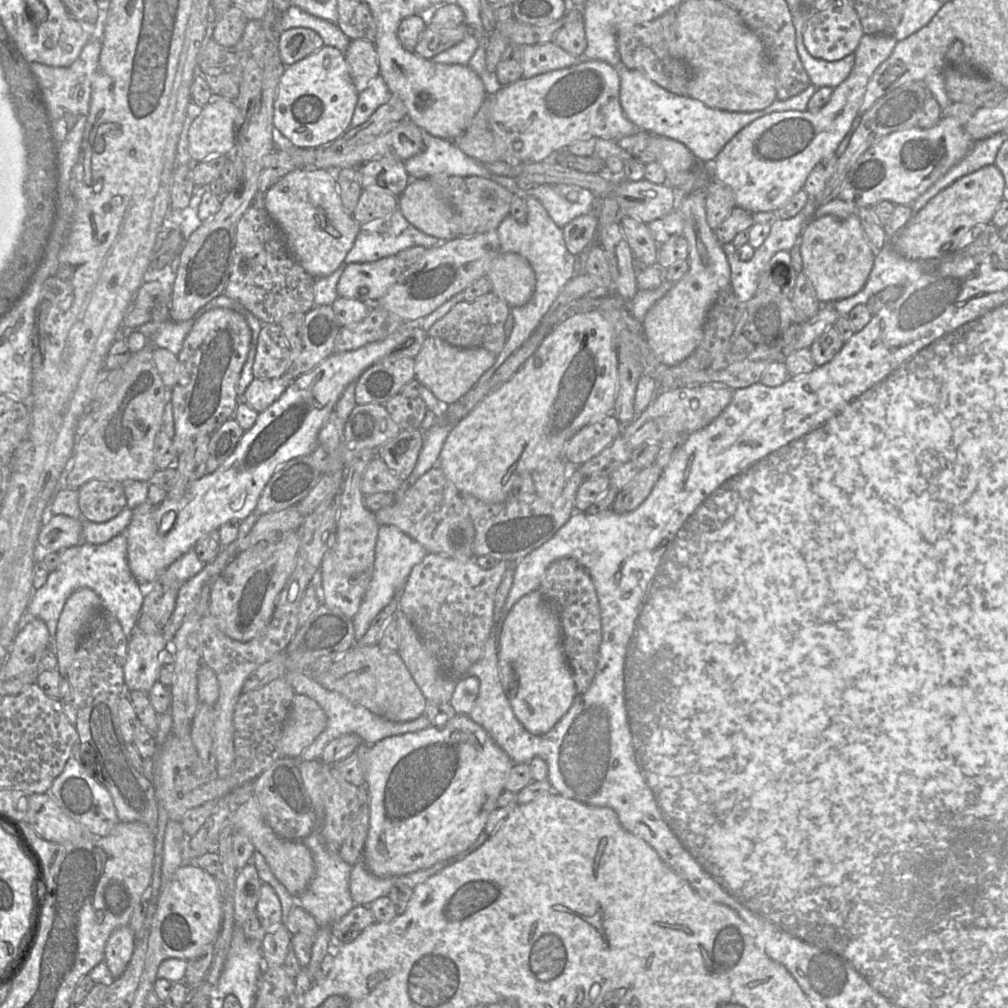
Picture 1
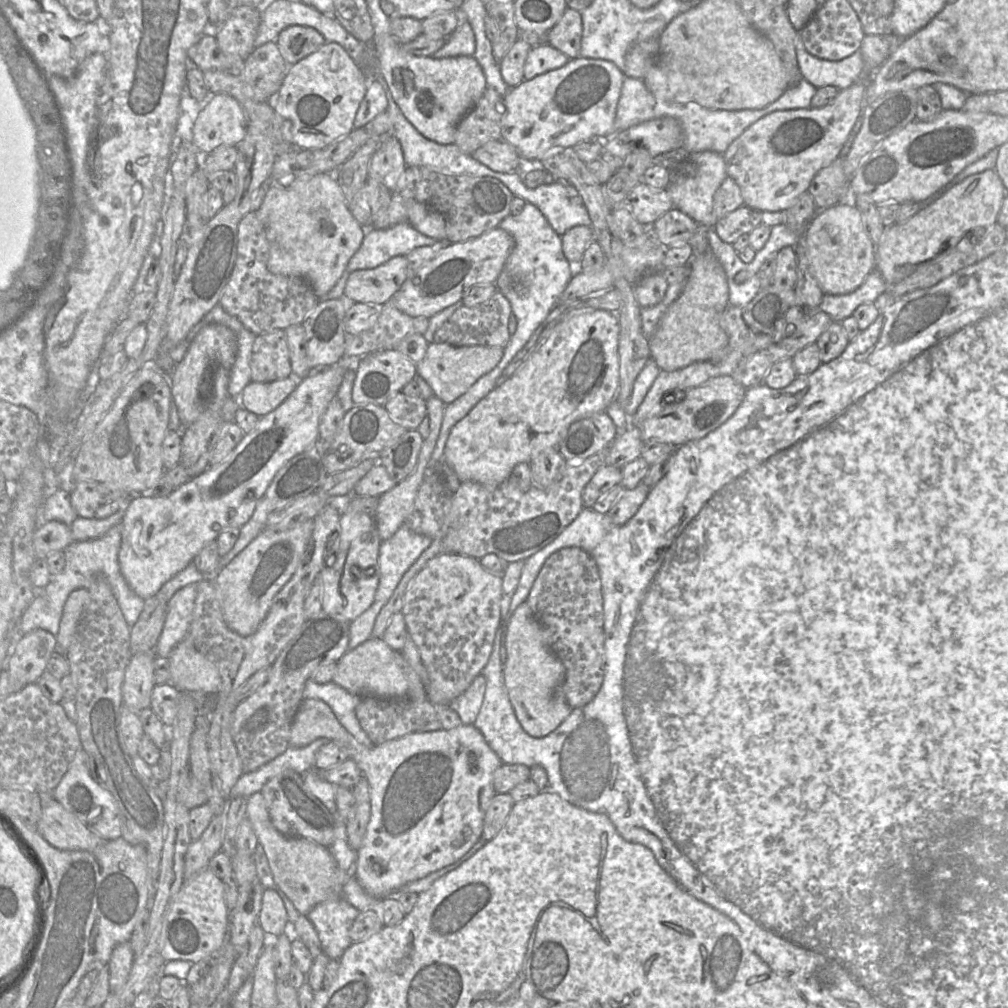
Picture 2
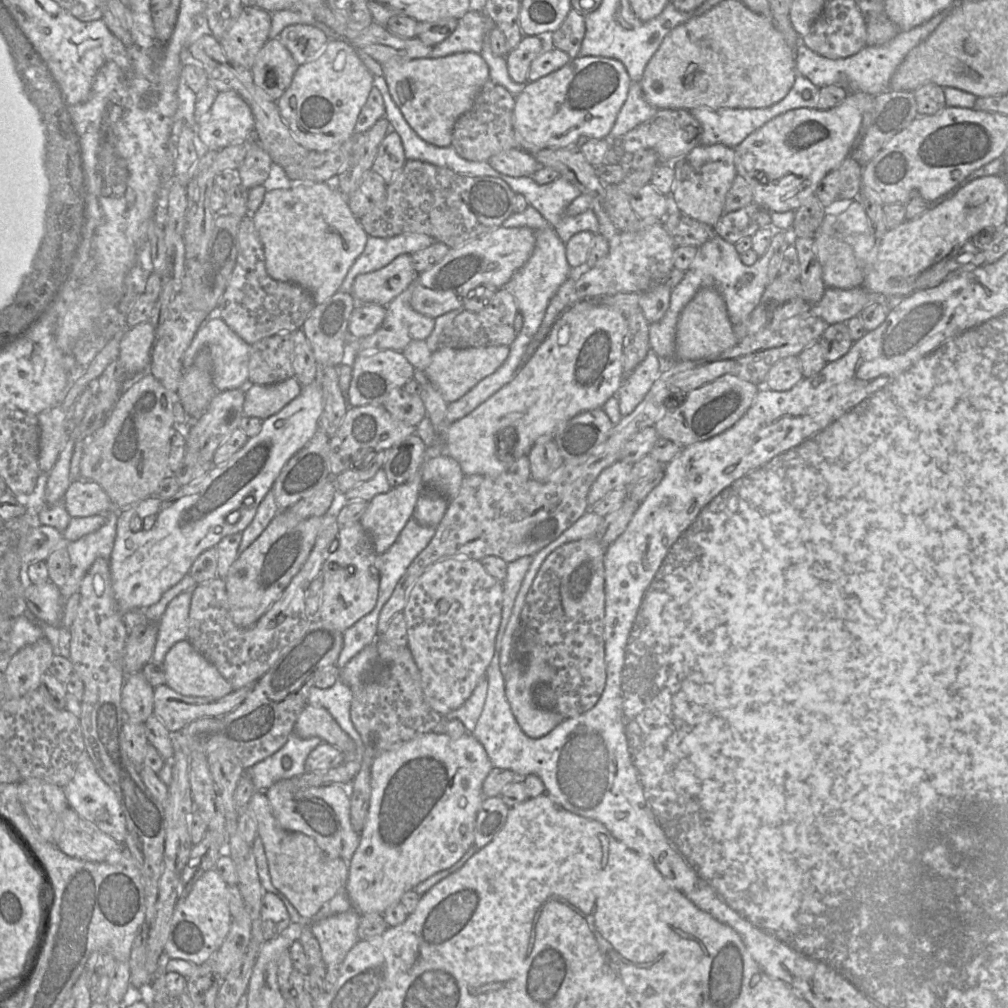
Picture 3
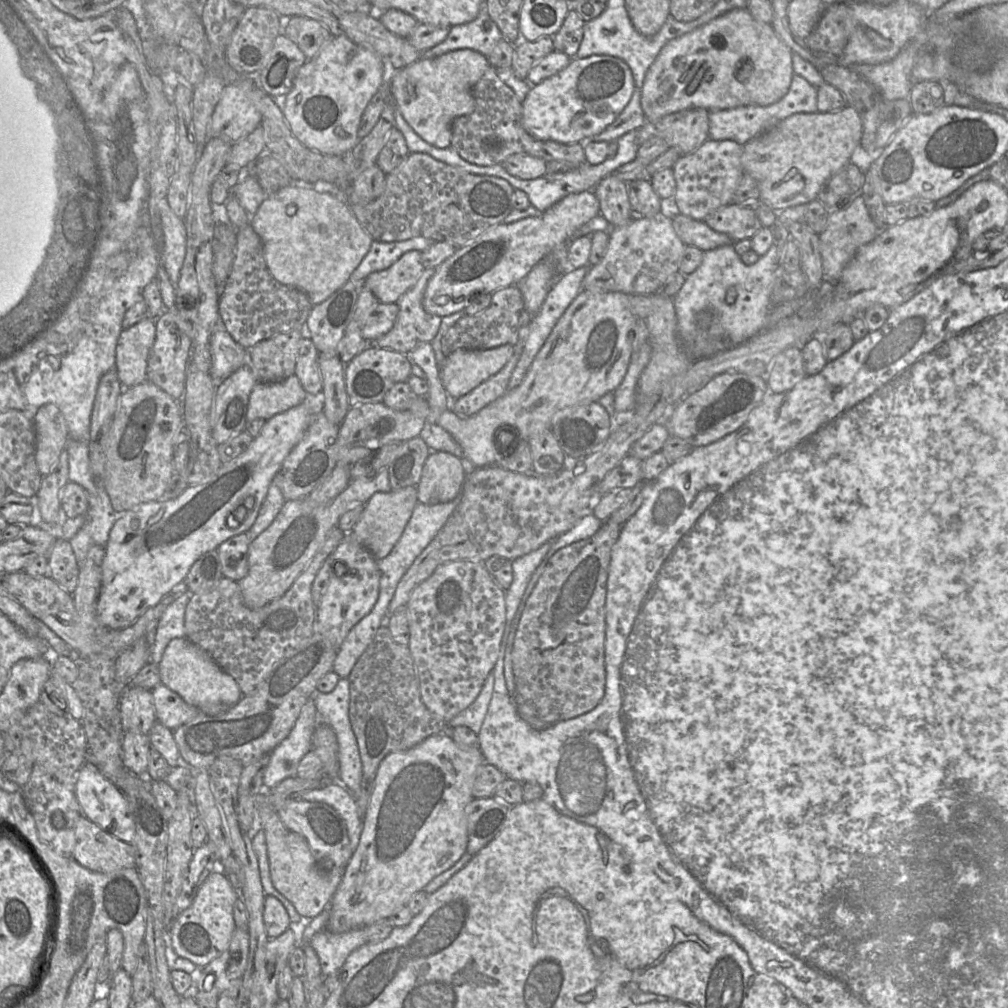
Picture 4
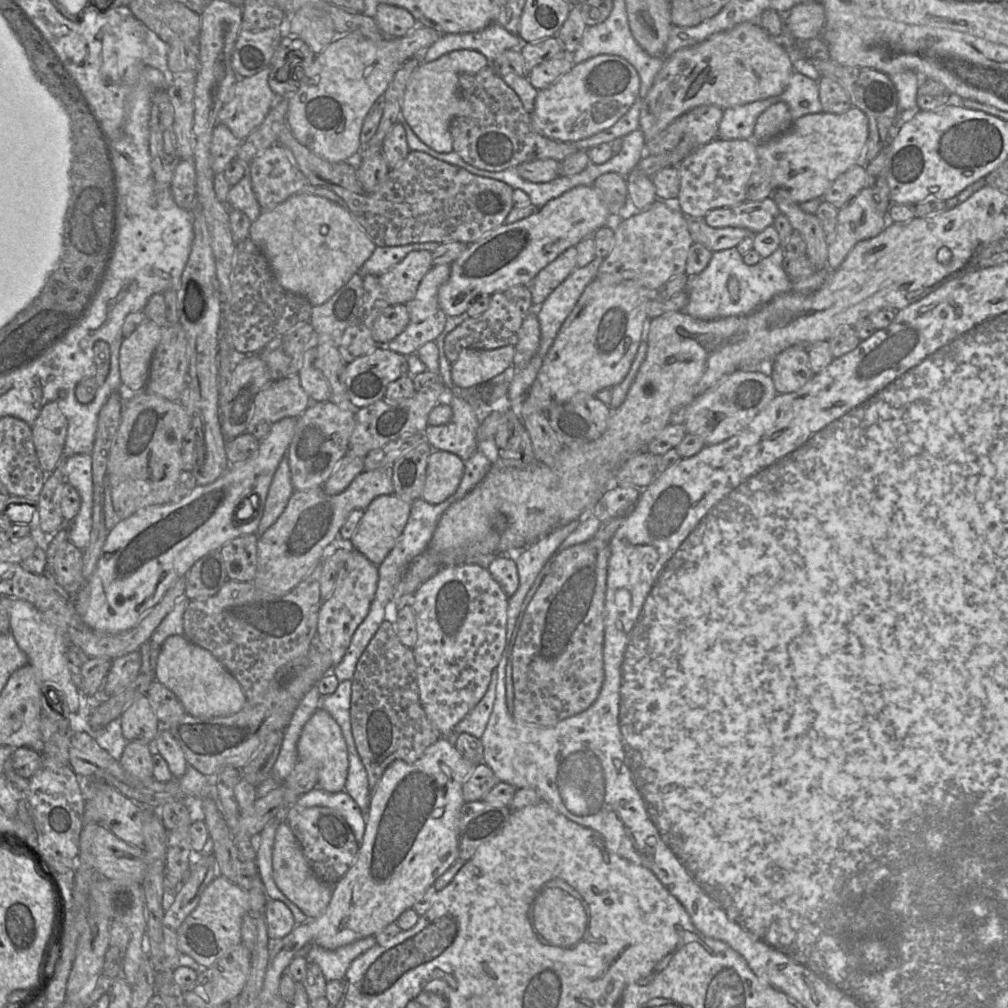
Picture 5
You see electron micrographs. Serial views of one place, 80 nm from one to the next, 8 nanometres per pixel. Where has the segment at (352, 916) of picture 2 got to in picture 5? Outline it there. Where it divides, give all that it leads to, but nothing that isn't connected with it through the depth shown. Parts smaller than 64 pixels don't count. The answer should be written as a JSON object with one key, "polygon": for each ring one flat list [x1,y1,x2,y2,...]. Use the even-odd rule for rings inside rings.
{"polygon":[[369,936,335,950,312,945,304,957,309,963,312,962,320,966,327,982,341,980,345,977,350,964,377,944,375,937]]}

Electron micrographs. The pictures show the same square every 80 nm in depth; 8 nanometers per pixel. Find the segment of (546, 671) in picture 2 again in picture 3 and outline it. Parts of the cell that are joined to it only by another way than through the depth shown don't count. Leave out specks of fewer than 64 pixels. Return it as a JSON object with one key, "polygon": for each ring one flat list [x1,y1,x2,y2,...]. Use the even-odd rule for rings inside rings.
{"polygon":[[513,659,505,678,505,693,512,712,523,732,542,738,565,719,556,711,542,709,534,699,530,671,523,659]]}

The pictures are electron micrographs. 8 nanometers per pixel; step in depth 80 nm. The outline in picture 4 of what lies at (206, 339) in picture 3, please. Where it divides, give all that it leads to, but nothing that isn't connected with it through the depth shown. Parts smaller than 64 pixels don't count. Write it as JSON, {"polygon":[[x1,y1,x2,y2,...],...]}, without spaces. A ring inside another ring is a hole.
{"polygon":[[220,320,210,337,210,351,210,374,215,382,221,382,248,364,248,350,232,338]]}

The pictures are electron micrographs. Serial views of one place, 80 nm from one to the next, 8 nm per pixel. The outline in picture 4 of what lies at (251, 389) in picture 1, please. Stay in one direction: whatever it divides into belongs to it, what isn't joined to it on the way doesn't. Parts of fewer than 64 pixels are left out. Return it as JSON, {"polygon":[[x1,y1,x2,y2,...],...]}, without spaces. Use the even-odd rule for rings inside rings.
{"polygon":[[295,374,288,378,267,383,257,383,249,397,247,420,268,420,301,404,307,397]]}

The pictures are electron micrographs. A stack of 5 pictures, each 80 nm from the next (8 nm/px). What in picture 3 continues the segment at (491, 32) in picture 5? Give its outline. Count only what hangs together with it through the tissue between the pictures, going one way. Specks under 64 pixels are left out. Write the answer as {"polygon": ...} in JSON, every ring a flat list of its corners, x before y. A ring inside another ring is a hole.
{"polygon":[[469,10,458,20,454,32,447,39,433,47,428,58,440,58,461,52,480,54,485,35,489,33,490,36,492,26,484,10]]}

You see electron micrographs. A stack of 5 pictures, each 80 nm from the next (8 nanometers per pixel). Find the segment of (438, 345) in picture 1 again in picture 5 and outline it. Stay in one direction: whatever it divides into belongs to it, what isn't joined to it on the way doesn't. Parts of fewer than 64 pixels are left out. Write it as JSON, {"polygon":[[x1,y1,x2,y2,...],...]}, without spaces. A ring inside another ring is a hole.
{"polygon":[[506,345,495,349,464,348,457,360,451,363,451,377,454,384,461,388,478,388,503,373,512,363,515,346]]}

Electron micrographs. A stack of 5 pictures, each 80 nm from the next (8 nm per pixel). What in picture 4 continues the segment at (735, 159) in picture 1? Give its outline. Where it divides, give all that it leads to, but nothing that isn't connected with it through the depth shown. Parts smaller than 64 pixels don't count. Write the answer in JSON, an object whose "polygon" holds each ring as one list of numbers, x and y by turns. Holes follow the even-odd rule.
{"polygon":[[850,105,837,111,795,113,745,143,741,163,757,182,759,199,780,212,817,200,821,186,850,163,862,132,861,118]]}

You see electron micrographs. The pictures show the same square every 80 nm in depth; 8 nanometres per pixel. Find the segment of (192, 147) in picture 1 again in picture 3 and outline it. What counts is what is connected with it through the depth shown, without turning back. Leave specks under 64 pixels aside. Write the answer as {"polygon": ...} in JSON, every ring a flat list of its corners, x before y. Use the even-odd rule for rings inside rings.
{"polygon":[[218,91,210,111,196,125,198,139,208,150,219,150,254,137,255,119,235,91]]}

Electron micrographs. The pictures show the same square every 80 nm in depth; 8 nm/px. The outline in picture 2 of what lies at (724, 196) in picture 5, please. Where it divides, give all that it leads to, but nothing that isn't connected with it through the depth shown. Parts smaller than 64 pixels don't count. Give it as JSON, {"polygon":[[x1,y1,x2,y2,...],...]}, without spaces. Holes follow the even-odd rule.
{"polygon":[[714,151,690,153,682,164,670,165,670,169,673,178,667,190,674,207,690,216,698,225,714,228,718,219,713,212,713,197,727,177,723,154]]}

